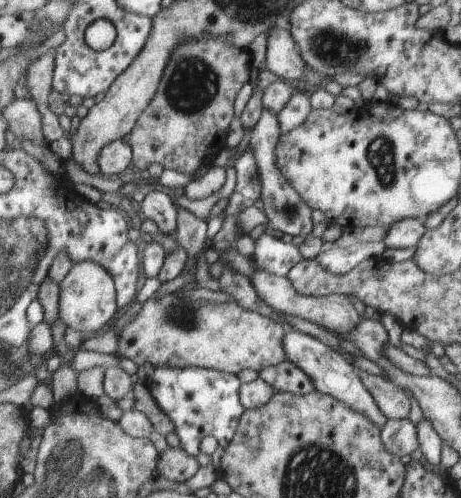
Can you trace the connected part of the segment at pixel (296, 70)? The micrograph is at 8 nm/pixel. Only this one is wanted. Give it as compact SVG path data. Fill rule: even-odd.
M273 27L268 33L264 67L285 80L297 81L308 66L298 50L290 29Z

